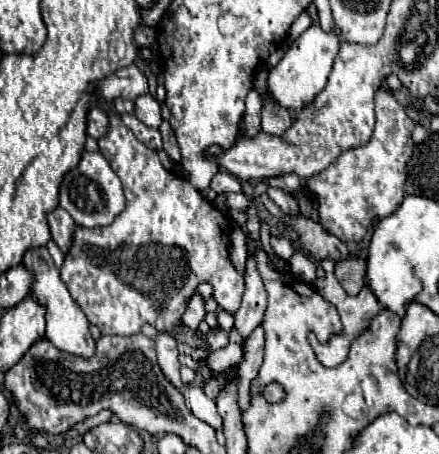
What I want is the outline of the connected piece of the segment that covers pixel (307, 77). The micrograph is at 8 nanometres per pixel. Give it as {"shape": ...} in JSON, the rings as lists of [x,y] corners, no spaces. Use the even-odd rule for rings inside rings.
{"shape":[[[319,24],[309,26],[289,46],[283,60],[269,72],[269,92],[271,92],[271,96],[275,96],[275,100],[289,110],[299,110],[303,104],[313,102],[313,98],[327,84],[333,60],[339,54],[339,46],[341,46],[341,34],[335,26],[329,32],[325,32]]]}

